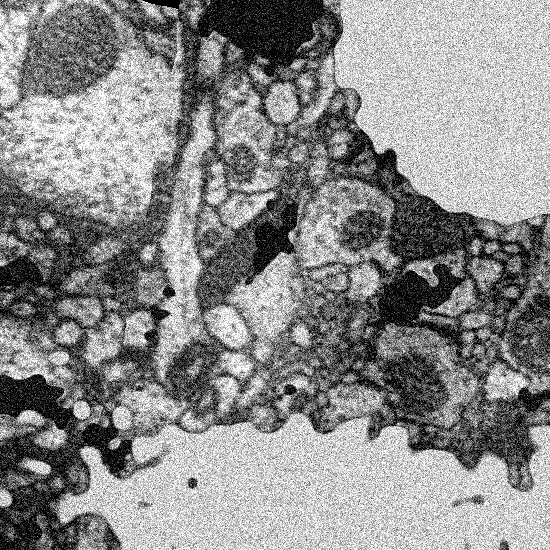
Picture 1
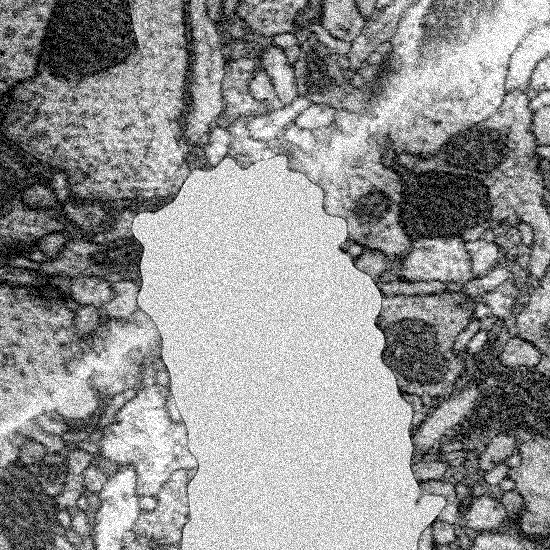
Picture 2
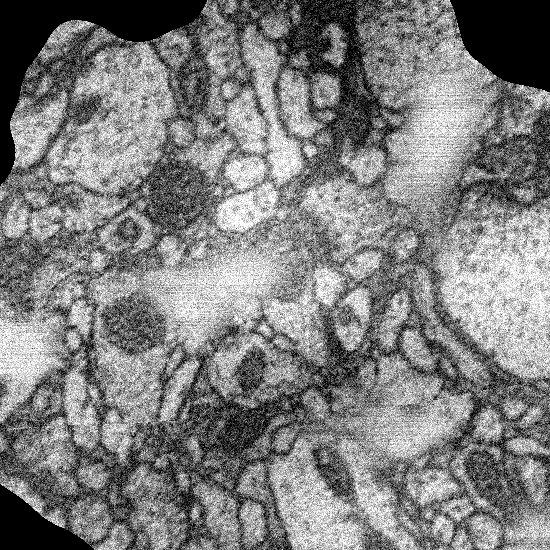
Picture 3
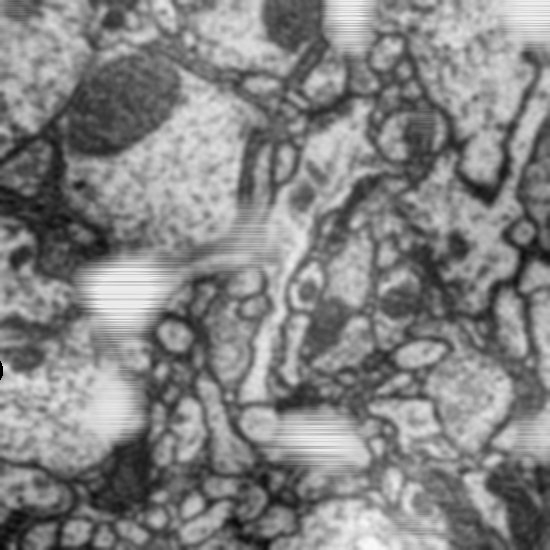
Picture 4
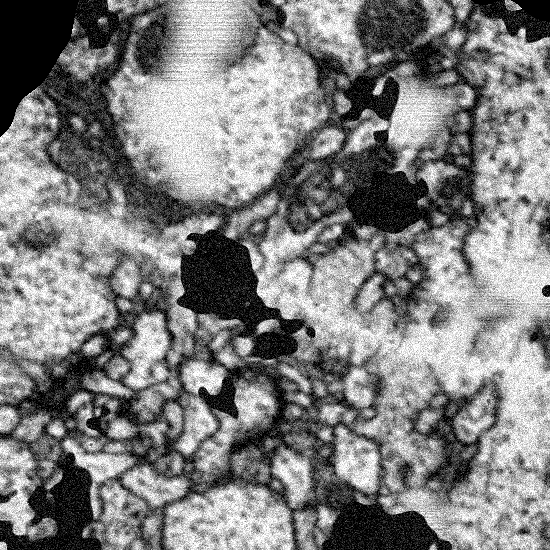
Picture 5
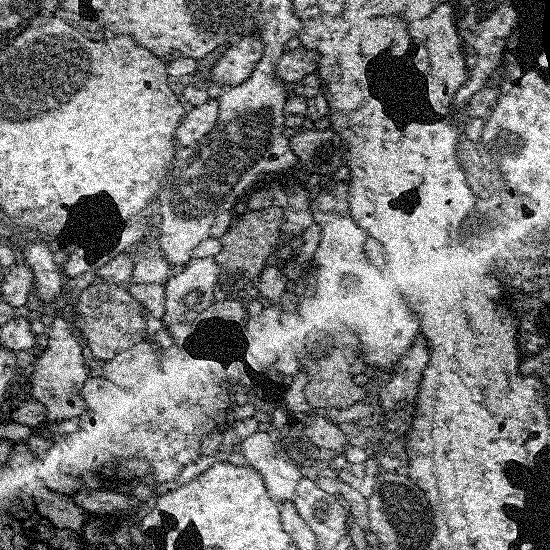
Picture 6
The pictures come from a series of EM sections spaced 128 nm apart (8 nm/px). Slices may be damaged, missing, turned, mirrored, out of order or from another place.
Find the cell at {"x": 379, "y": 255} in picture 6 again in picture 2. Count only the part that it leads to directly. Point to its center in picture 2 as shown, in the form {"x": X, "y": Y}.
{"x": 549, "y": 124}

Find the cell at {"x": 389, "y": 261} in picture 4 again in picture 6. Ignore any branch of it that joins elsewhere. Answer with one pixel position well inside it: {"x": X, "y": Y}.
{"x": 272, "y": 283}

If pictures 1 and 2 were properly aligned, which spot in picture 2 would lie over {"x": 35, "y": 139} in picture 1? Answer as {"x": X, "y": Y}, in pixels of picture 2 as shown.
{"x": 56, "y": 112}

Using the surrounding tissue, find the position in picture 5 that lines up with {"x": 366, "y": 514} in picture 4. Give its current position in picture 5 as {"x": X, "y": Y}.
{"x": 275, "y": 514}

